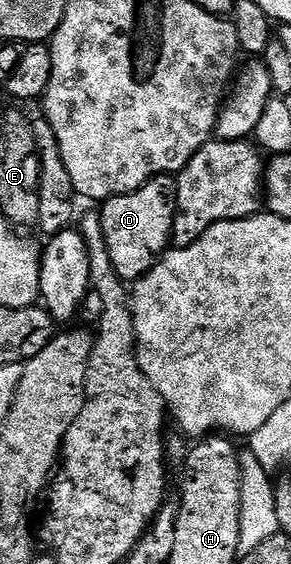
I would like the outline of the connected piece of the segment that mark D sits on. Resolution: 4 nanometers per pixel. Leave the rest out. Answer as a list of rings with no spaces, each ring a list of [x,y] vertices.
[[[160,175],[135,189],[135,193],[123,193],[104,200],[100,207],[103,237],[107,241],[107,253],[111,253],[111,261],[115,264],[115,273],[126,281],[143,278],[171,247],[177,212],[176,178]]]

